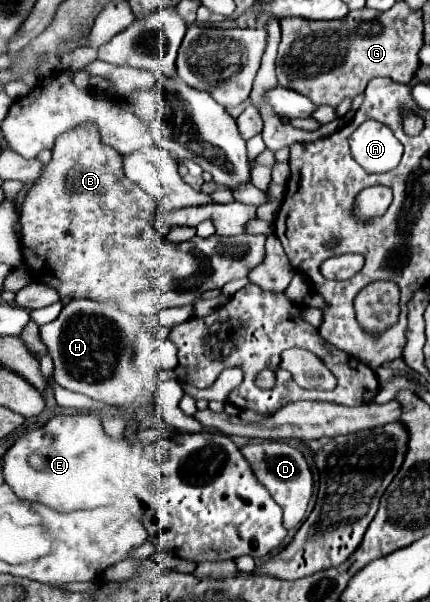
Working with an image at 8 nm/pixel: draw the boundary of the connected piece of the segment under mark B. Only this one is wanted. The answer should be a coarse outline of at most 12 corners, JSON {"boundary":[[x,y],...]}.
{"boundary":[[92,124],[24,198],[20,248],[60,298],[132,316],[262,262],[264,234],[172,246]]}

